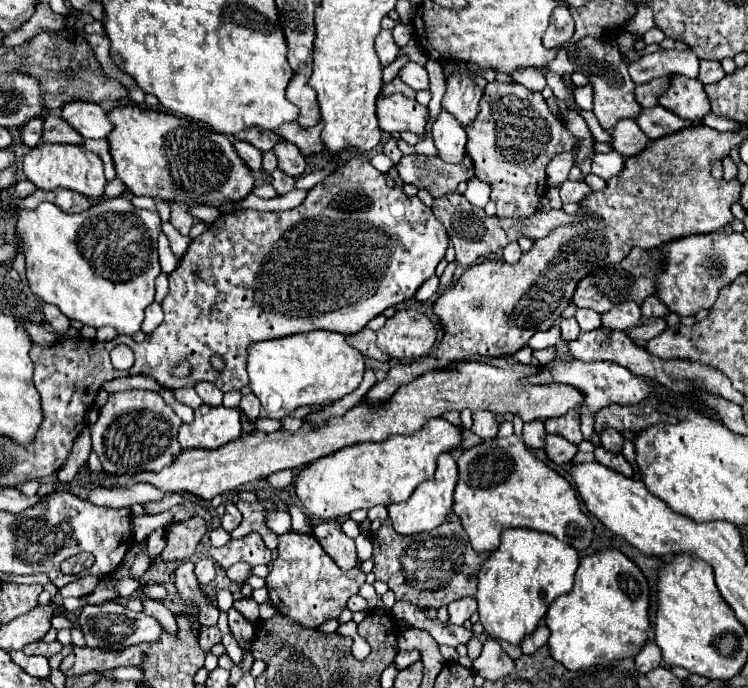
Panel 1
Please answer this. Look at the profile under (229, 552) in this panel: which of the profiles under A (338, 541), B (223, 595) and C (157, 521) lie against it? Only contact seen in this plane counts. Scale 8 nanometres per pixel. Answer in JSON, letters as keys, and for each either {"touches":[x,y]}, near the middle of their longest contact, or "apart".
{"A":"apart","B":"apart","C":"apart"}

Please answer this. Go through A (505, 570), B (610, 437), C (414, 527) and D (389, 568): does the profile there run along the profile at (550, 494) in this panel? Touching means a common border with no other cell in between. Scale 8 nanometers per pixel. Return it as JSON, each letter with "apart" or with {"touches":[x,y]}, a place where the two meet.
{"A":{"touches":[537,531]},"B":"apart","C":{"touches":[456,483]},"D":{"touches":[467,534]}}

